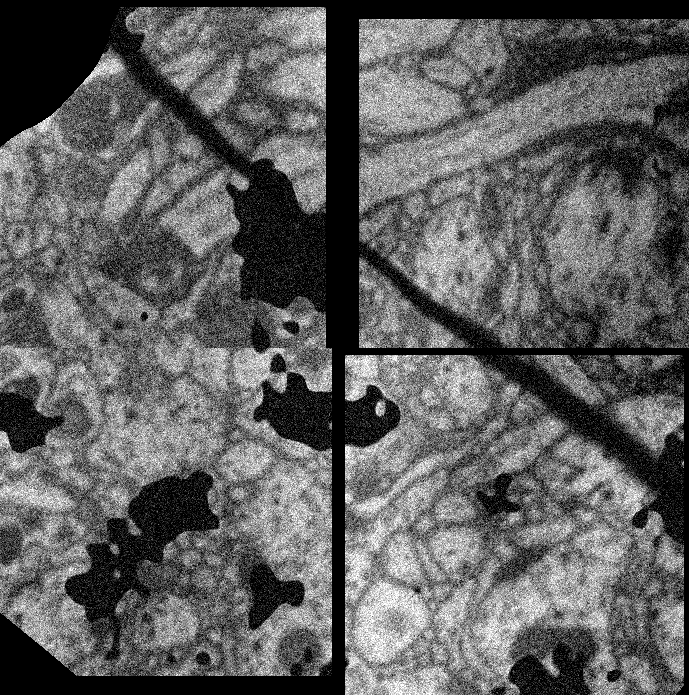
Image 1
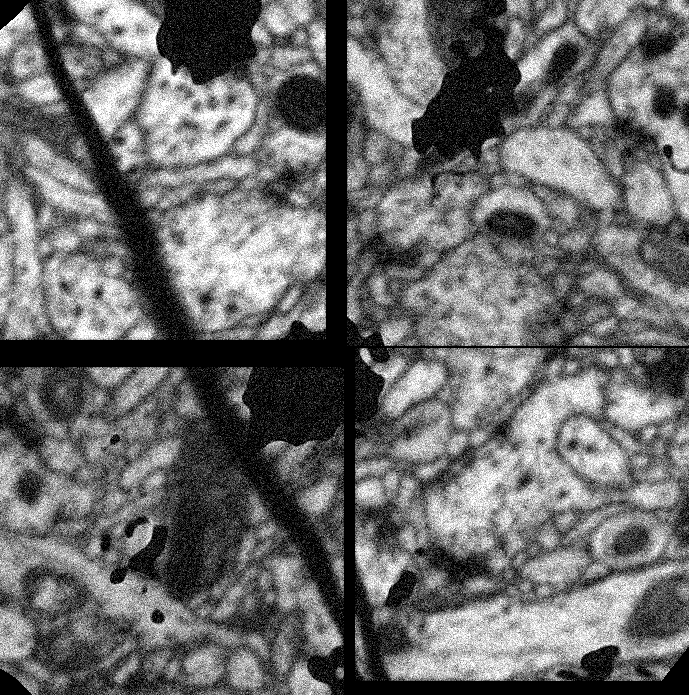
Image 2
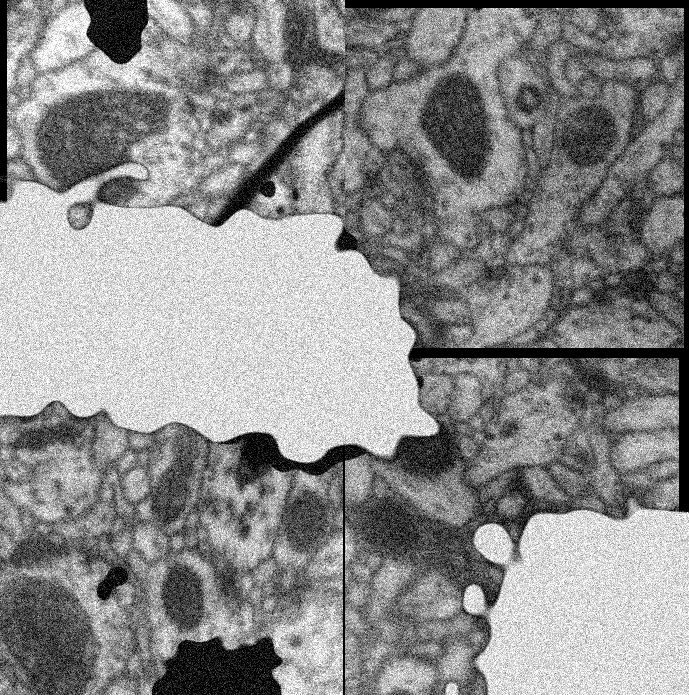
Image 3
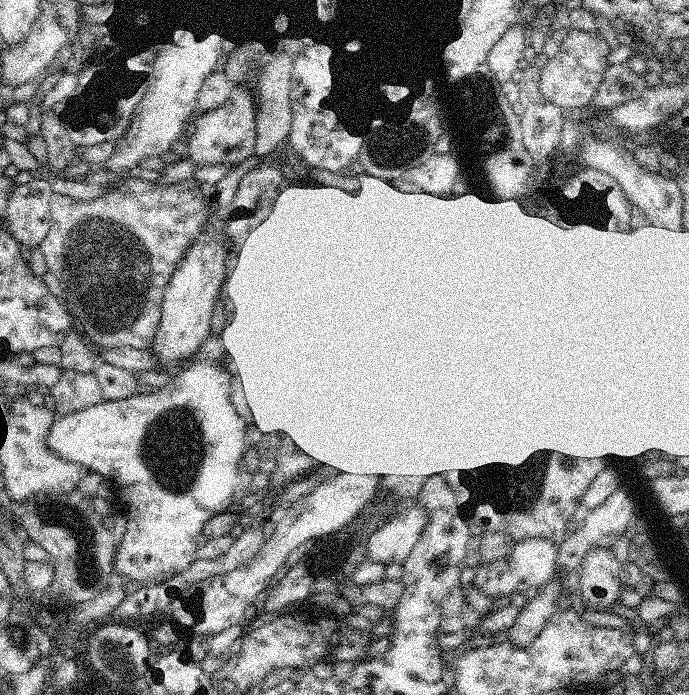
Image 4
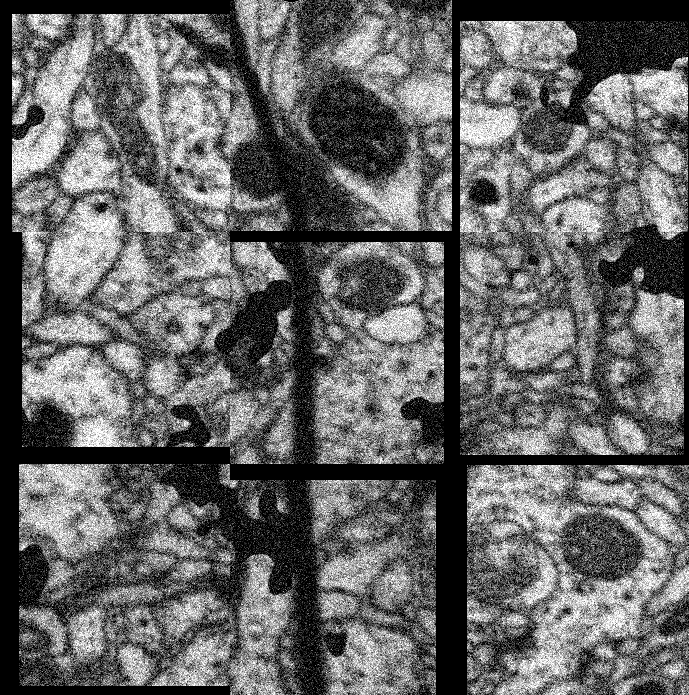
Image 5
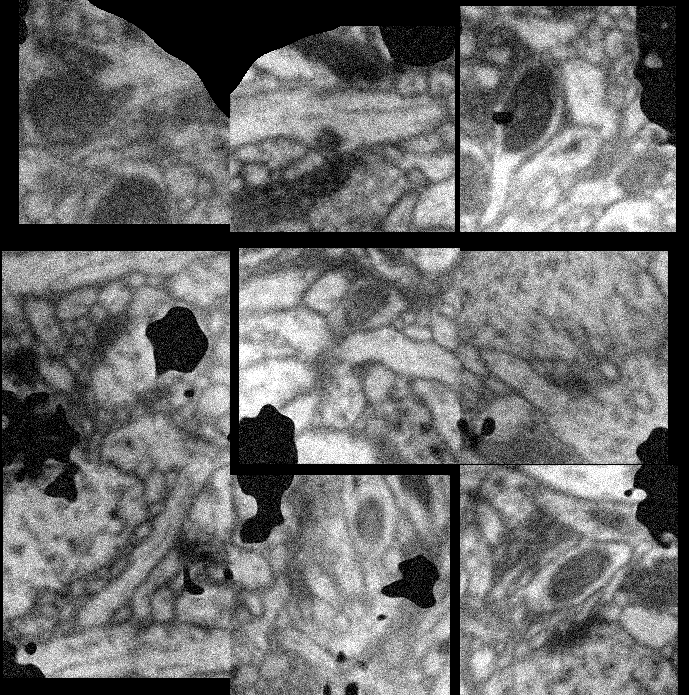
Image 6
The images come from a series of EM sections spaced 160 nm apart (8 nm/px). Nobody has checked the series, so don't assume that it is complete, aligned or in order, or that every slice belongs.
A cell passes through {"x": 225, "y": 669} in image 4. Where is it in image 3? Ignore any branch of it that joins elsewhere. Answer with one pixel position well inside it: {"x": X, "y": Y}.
{"x": 622, "y": 328}

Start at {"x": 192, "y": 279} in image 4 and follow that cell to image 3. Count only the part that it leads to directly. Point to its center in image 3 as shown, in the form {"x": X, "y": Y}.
{"x": 437, "y": 25}

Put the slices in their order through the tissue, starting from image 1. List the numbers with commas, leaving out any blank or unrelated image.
1, 6, 5, 4, 3, 2

